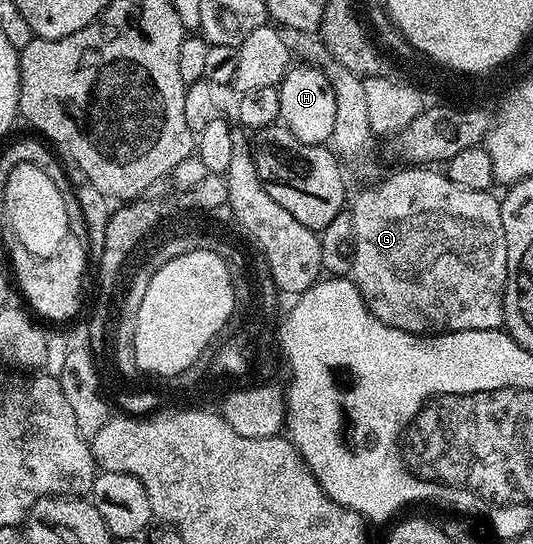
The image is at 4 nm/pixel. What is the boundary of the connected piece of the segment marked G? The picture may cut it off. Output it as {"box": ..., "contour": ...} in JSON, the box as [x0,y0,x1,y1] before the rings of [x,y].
{"box":[349,166,507,334],"contour":[[[403,166],[400,172],[384,178],[380,184],[359,192],[349,204],[353,218],[353,234],[355,235],[355,257],[351,267],[351,276],[367,308],[381,322],[393,326],[397,330],[405,330],[412,334],[442,334],[445,332],[464,332],[465,330],[496,330],[504,327],[503,295],[507,289],[507,247],[505,246],[505,226],[501,226],[500,201],[491,197],[490,191],[478,192],[465,190],[457,186],[442,171],[431,166]]]}

